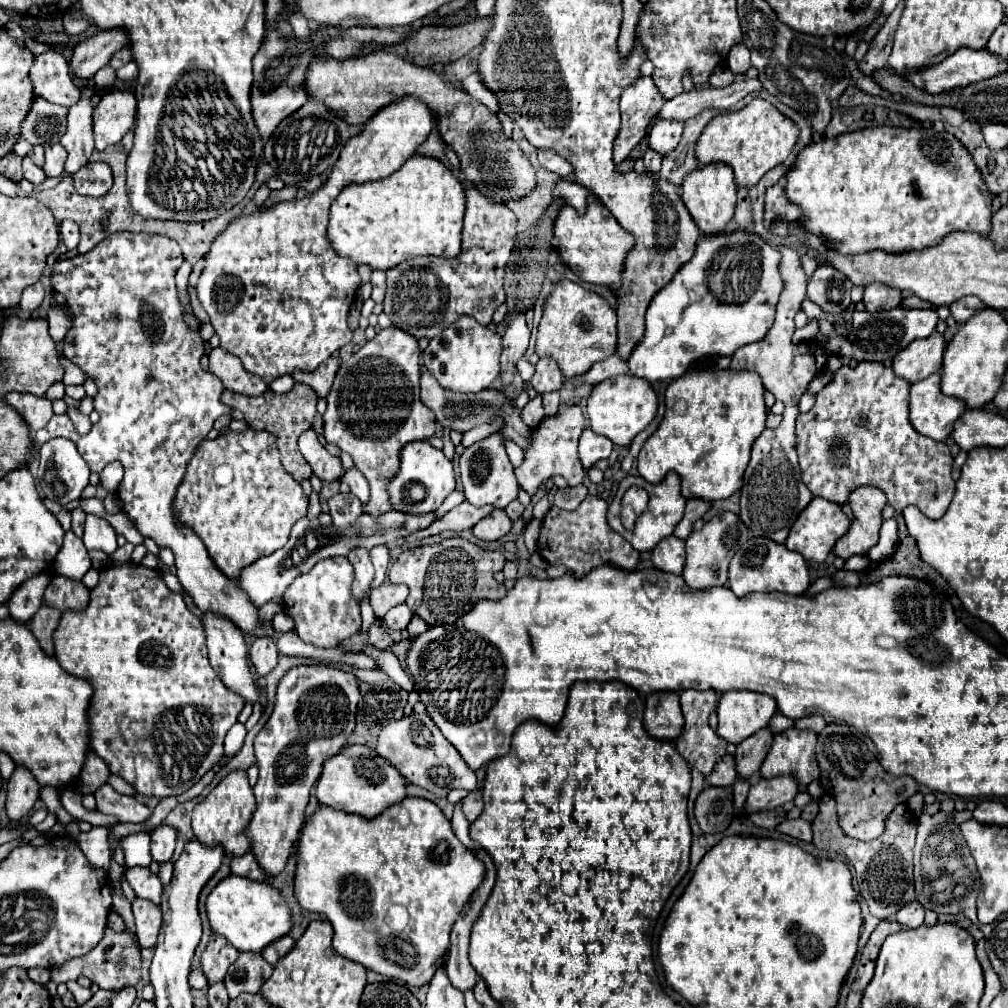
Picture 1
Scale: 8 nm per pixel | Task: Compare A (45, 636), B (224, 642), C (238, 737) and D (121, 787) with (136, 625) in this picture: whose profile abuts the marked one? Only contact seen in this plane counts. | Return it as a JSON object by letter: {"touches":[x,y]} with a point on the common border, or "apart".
{"A":{"touches":[53,634]},"B":{"touches":[212,666]},"C":{"touches":[225,736]},"D":{"touches":[126,781]}}

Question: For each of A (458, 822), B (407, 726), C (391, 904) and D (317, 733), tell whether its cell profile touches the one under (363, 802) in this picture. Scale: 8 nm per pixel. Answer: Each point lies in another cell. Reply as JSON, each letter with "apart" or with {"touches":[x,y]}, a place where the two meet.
{"A":"apart","B":{"touches":[392,765]},"C":{"touches":[359,814]},"D":{"touches":[324,763]}}

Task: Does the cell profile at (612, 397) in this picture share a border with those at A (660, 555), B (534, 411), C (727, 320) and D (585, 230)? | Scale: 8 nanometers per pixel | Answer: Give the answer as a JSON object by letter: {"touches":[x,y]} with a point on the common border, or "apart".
{"A":"apart","B":"apart","C":{"touches":[640,377]},"D":"apart"}

